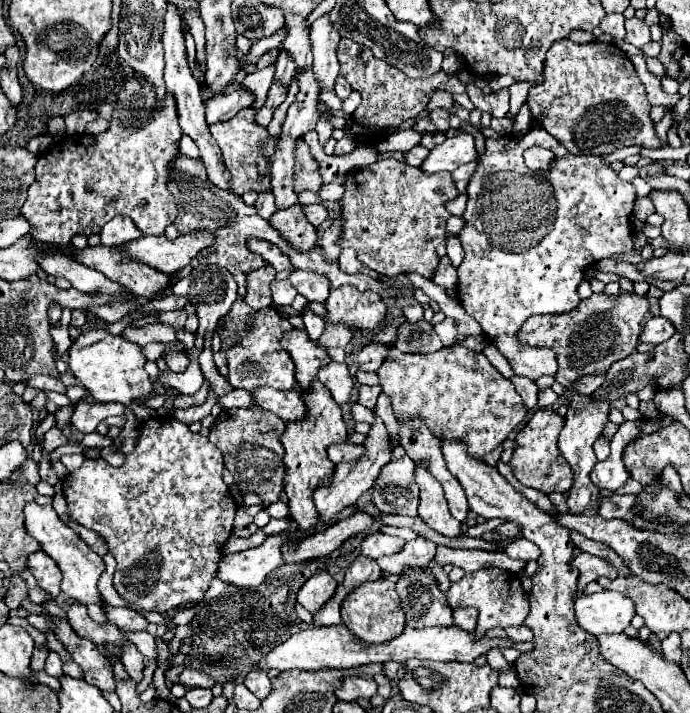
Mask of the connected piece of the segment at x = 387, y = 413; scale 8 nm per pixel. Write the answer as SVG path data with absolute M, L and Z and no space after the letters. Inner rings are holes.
M381 392L379 394L379 400L377 400L377 408L375 408L377 412L379 412L379 416L383 418L383 422L385 422L385 426L391 430L391 436L395 438L393 440L393 446L399 446L399 436L397 436L397 430L399 430L399 424L397 424L397 418L395 418L395 414L393 414L393 406L391 406L391 398L385 394L385 392Z

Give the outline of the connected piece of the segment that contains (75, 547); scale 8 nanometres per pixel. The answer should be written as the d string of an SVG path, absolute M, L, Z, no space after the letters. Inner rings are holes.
M29 502L29 504L23 508L23 512L25 512L25 530L27 530L27 534L41 544L41 550L43 550L45 554L49 554L49 556L57 562L59 570L63 572L61 590L63 590L67 596L83 602L83 604L89 608L91 618L97 618L97 622L107 620L105 614L103 614L103 610L101 610L101 600L103 600L103 598L101 598L101 594L99 594L99 590L97 590L97 580L99 580L101 572L105 570L103 558L97 556L69 526L65 526L65 524L59 520L59 516L57 516L57 512L53 510L51 504L39 506L39 504L35 504L35 502Z

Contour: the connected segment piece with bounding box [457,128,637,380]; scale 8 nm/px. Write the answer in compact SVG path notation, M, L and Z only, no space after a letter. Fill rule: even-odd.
M531 128L527 134L511 134L511 136L503 136L503 138L485 138L485 152L479 154L477 158L477 170L475 174L471 176L471 182L467 184L467 208L463 212L463 230L457 234L457 238L461 240L463 244L463 250L465 250L465 258L461 262L461 266L457 268L457 276L459 276L459 288L457 288L457 298L461 302L461 306L465 308L465 312L469 316L473 316L479 324L481 324L481 330L483 334L491 340L491 344L495 344L499 348L499 352L509 360L509 364L513 366L515 374L517 376L527 376L531 380L537 380L539 376L543 374L555 374L557 372L557 354L551 350L551 348L539 348L539 346L529 346L529 344L523 344L519 338L517 338L517 332L521 330L521 326L525 324L527 318L531 316L537 316L537 314L565 314L565 312L571 312L575 310L579 304L581 304L581 298L577 294L577 286L583 282L583 272L587 270L587 266L593 266L597 264L599 260L605 260L605 258L611 258L611 256L619 256L619 254L635 254L635 246L633 246L633 226L629 222L631 218L631 212L633 212L633 202L635 202L635 188L631 182L623 182L617 178L617 172L611 170L603 160L601 156L573 156L573 154L567 154L567 148L561 146L551 134L547 134L543 128ZM531 146L541 146L541 148L547 148L553 152L555 160L551 164L551 168L541 174L541 170L529 170L523 162L523 152ZM539 176L547 176L547 180L551 182L553 186L553 192L555 192L555 200L557 200L557 210L555 210L555 220L553 224L549 224L549 232L543 236L543 182L539 186Z

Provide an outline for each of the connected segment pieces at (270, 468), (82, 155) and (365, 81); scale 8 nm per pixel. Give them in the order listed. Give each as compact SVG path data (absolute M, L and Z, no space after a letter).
M231 408L229 414L221 414L209 434L209 442L213 442L221 454L225 468L235 474L235 482L243 494L253 492L263 498L263 502L273 504L279 500L279 492L283 490L283 446L279 436L285 430L285 422L271 412L257 408Z
M131 74L123 86L123 90L119 92L117 96L117 102L113 104L113 116L109 120L109 128L101 134L77 134L77 136L61 136L47 152L43 152L35 164L35 172L37 172L37 180L29 186L29 192L27 192L27 202L25 206L21 208L21 216L31 224L31 230L29 234L35 236L39 242L47 242L47 244L61 244L61 246L67 246L69 244L69 238L75 236L75 234L97 234L101 228L105 226L105 222L109 222L115 216L129 216L135 226L145 234L145 236L159 236L165 232L165 228L175 220L177 216L177 204L175 204L175 198L173 194L169 192L167 184L169 184L169 164L179 156L179 140L183 136L183 130L179 128L179 122L177 122L177 104L175 104L175 98L173 94L165 94L163 100L157 100L157 94L155 94L155 88L151 82L145 82L143 76L137 76L137 74Z
M341 38L339 46L337 46L337 60L341 66L339 74L343 78L347 78L347 82L351 84L353 90L357 90L361 94L361 104L353 112L353 118L357 124L371 128L371 132L363 134L363 138L361 138L365 144L375 144L375 140L381 140L387 134L399 130L399 126L407 118L423 112L435 90L445 90L449 94L465 92L465 84L457 76L445 74L443 70L431 78L425 78L425 80L411 80L401 70L395 70L387 62L377 60L367 46L355 44L347 38Z

